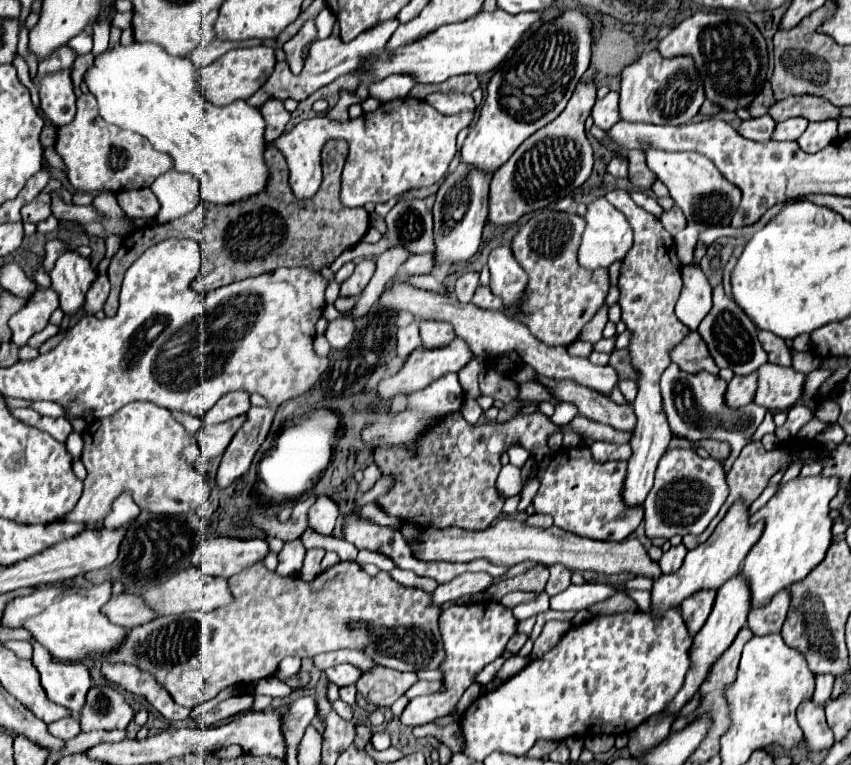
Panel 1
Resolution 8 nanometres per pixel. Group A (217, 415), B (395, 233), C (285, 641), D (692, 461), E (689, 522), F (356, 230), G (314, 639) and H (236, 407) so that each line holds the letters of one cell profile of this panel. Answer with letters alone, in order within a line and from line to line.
A H
B
C G
D E
F

